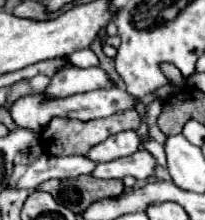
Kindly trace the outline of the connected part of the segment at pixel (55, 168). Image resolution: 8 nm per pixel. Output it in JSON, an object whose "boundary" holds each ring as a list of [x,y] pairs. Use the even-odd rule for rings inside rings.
{"boundary":[[[43,153],[39,159],[31,161],[25,173],[19,177],[17,187],[21,189],[35,189],[47,179],[67,179],[67,177],[79,177],[79,175],[91,175],[95,171],[97,163],[87,157],[53,157]]]}

